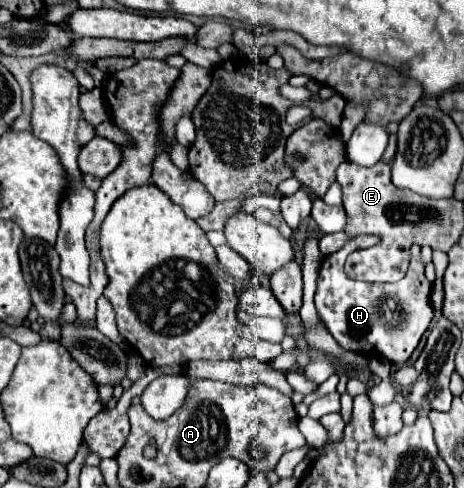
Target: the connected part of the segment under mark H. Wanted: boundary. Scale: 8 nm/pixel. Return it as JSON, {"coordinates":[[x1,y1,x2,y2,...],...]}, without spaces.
{"coordinates":[[355,236,341,250,325,256,317,276,317,292,315,306,325,322,331,336,345,348,353,352,379,354,393,362,395,366,403,366,413,350,417,348,421,336,429,328,433,320,431,306,431,282,425,278,425,266,421,262,421,248,415,244,411,248,411,264,403,280,393,284,371,284,347,278,343,272,345,258,357,248,369,248,371,236]]}

